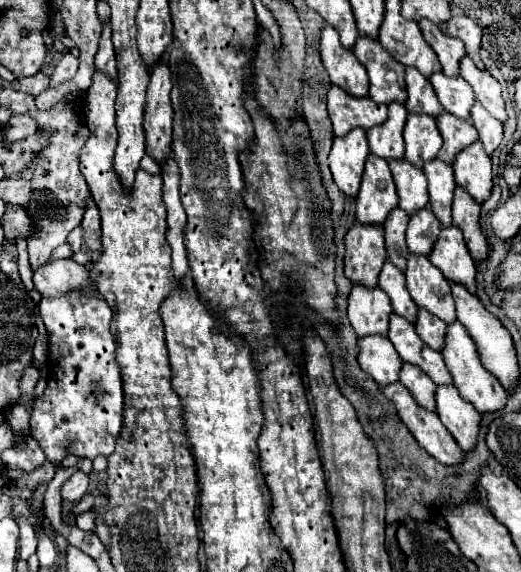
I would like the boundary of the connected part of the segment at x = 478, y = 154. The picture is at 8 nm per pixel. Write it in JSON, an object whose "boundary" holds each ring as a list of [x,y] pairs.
{"boundary":[[[480,141],[464,147],[454,159],[454,177],[458,185],[464,185],[466,191],[478,201],[484,203],[492,191],[492,169],[490,155],[484,151]]]}

